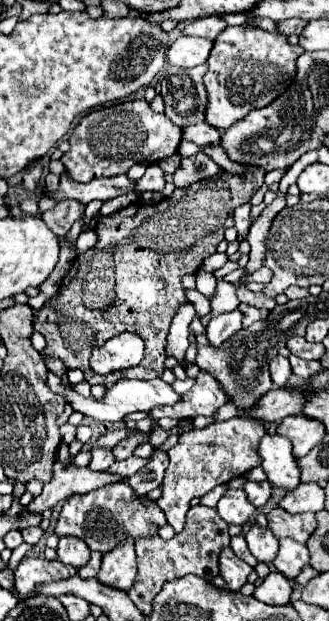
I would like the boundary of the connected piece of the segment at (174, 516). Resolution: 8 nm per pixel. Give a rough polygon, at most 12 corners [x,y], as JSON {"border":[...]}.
{"border":[[248,415],[178,435],[156,501],[180,533],[192,497],[260,465]]}

